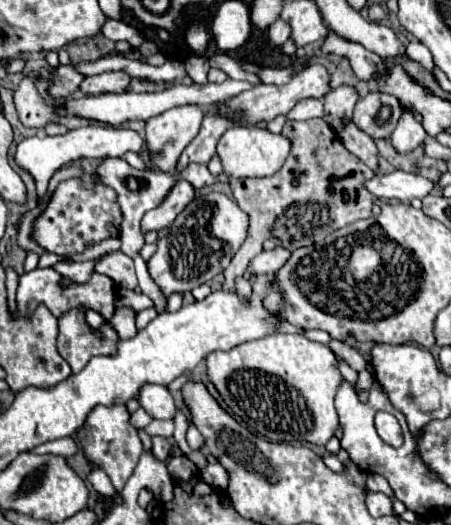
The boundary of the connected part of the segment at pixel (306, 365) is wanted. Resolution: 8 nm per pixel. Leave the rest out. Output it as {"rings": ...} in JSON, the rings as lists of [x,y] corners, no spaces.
{"rings":[[[277,332],[259,340],[243,342],[227,352],[217,350],[207,356],[207,374],[227,406],[271,442],[303,442],[305,438],[311,444],[327,444],[339,428],[339,416],[333,404],[337,388],[343,384],[339,360],[325,344],[311,342],[301,334]]]}

